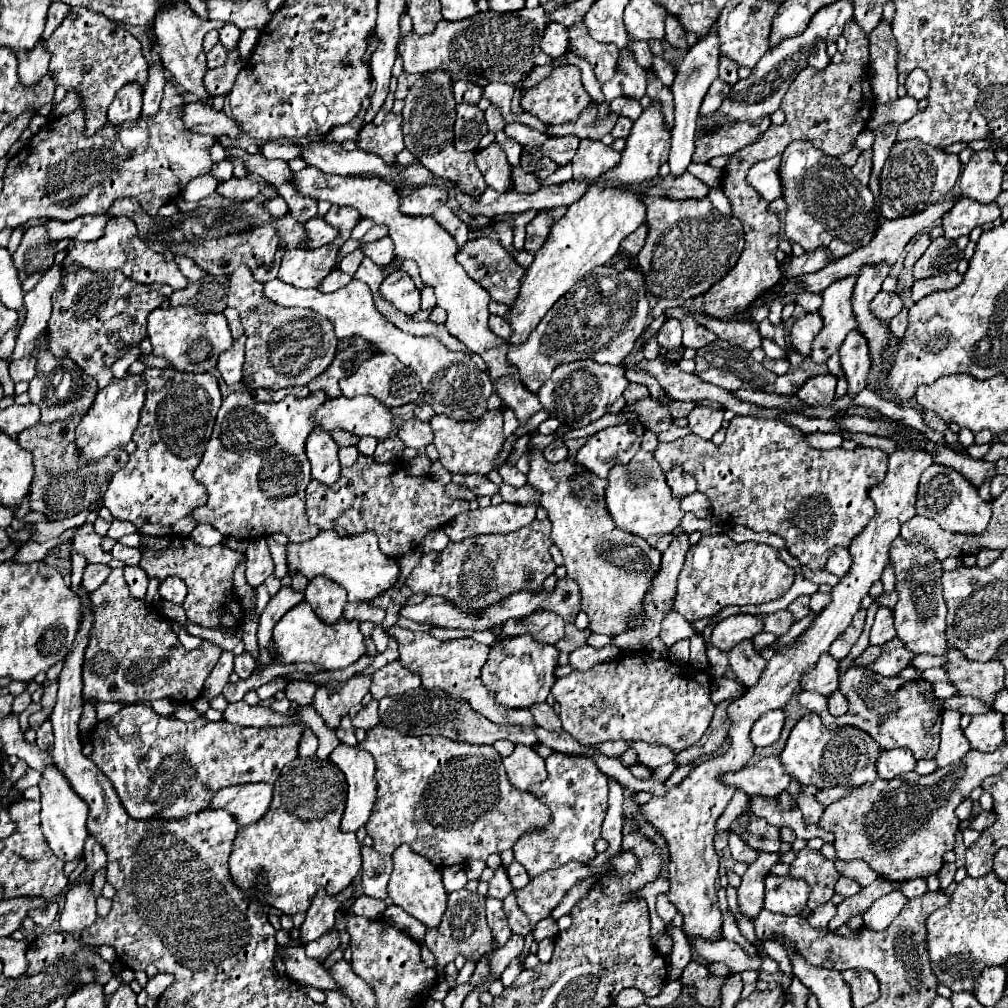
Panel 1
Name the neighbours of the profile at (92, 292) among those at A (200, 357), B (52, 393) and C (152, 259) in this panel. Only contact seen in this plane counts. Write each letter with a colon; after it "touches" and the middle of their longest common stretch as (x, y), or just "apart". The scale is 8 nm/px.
A: touches (146, 319)
B: touches (71, 359)
C: touches (122, 274)

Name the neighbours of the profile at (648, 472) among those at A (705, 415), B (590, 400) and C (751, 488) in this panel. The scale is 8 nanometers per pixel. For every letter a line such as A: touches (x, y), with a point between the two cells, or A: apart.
A: apart
B: apart
C: touches (658, 464)

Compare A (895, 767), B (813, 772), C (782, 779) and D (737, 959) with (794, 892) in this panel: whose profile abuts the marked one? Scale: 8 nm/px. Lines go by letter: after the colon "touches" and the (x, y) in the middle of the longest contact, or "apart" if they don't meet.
A: apart
B: apart
C: apart
D: apart

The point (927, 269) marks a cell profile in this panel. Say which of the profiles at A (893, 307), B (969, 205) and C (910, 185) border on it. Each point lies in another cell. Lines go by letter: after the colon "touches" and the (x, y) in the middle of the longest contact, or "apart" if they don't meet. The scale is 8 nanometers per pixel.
A: apart
B: touches (956, 237)
C: apart

